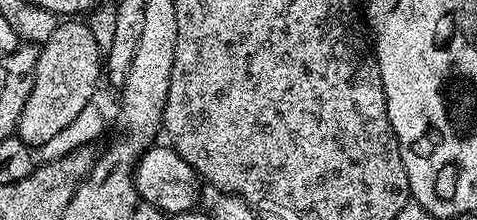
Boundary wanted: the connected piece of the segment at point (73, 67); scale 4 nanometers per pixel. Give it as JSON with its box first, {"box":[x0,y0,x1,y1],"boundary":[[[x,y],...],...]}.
{"box":[17,18,101,149],"boundary":[[[67,18],[59,23],[57,30],[53,30],[53,38],[49,38],[39,48],[37,58],[37,70],[35,71],[35,81],[33,90],[29,90],[29,98],[25,102],[25,110],[21,110],[21,118],[17,135],[19,139],[30,144],[32,149],[42,148],[49,138],[54,138],[56,134],[61,134],[81,110],[85,110],[87,104],[96,99],[95,87],[101,84],[101,49],[97,46],[97,38],[93,38],[93,30],[90,23],[84,22],[79,18]]]}

